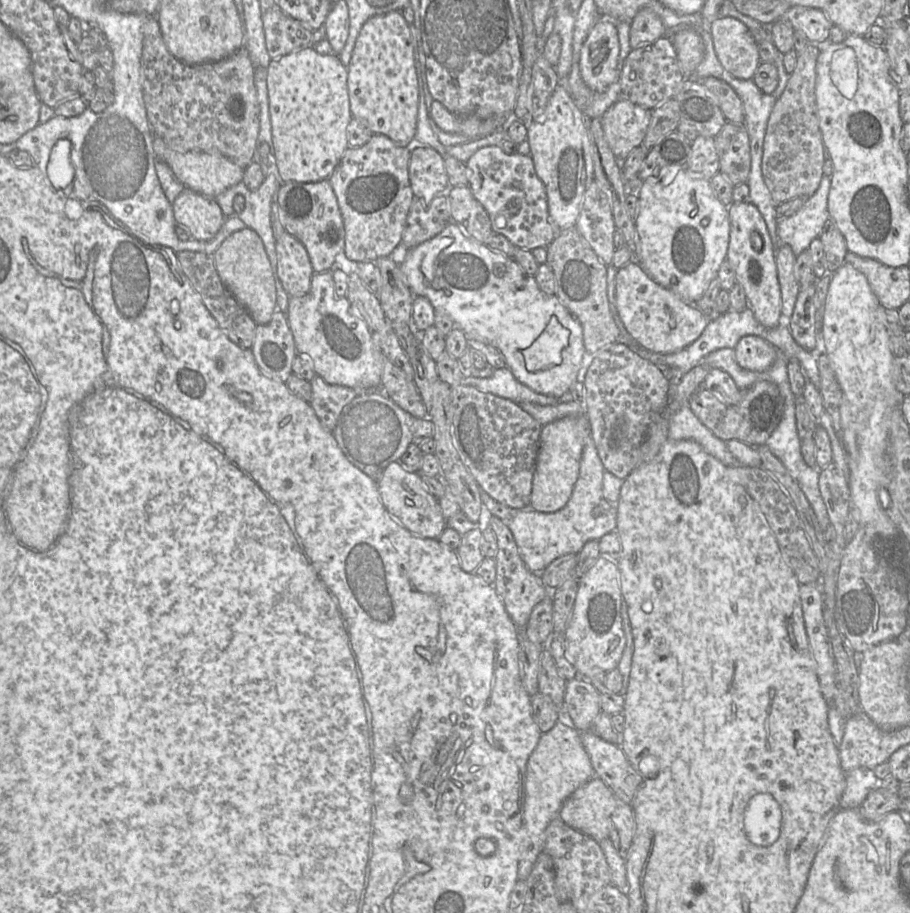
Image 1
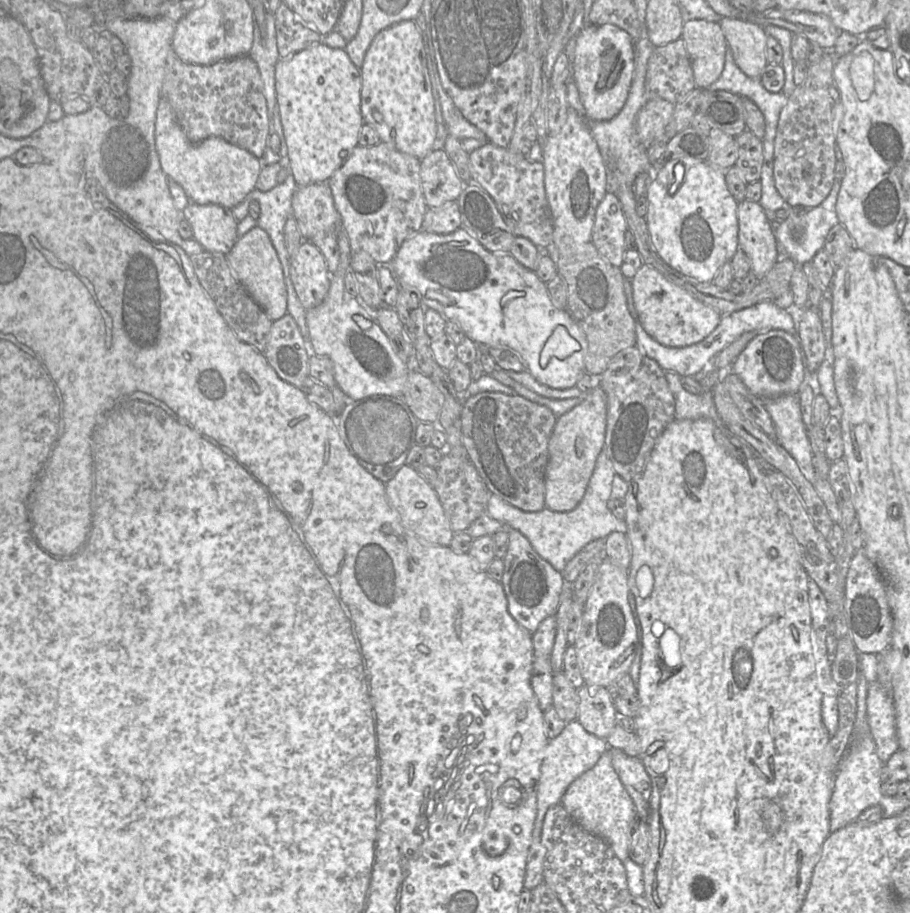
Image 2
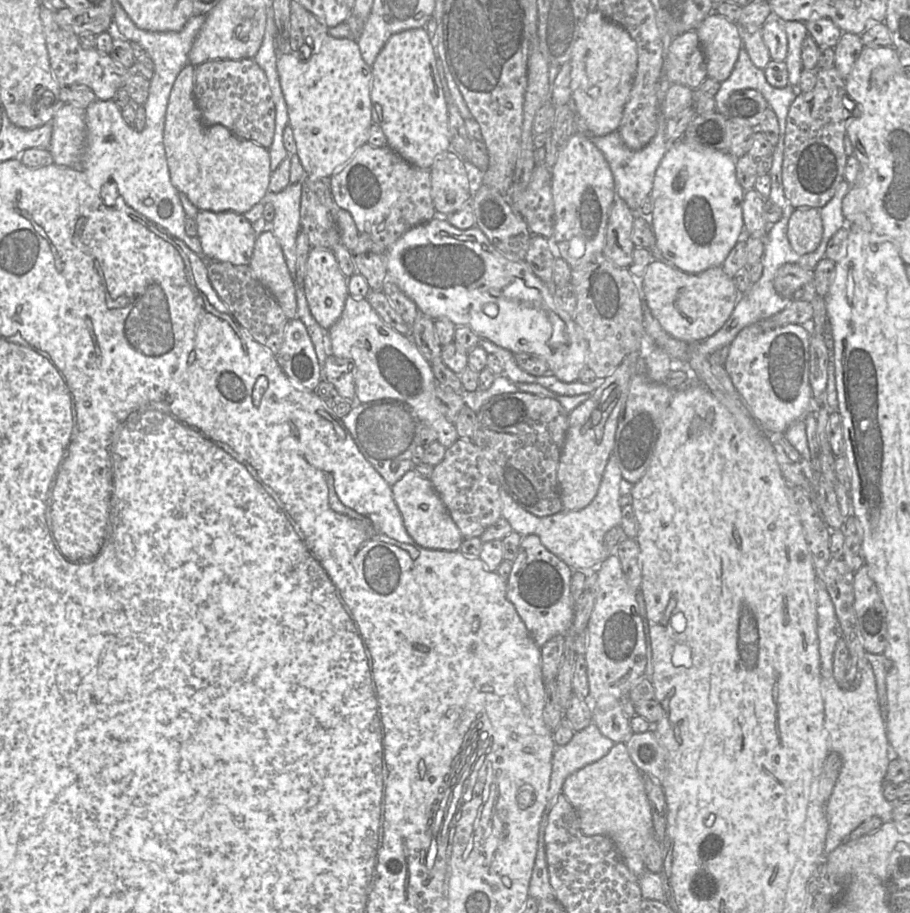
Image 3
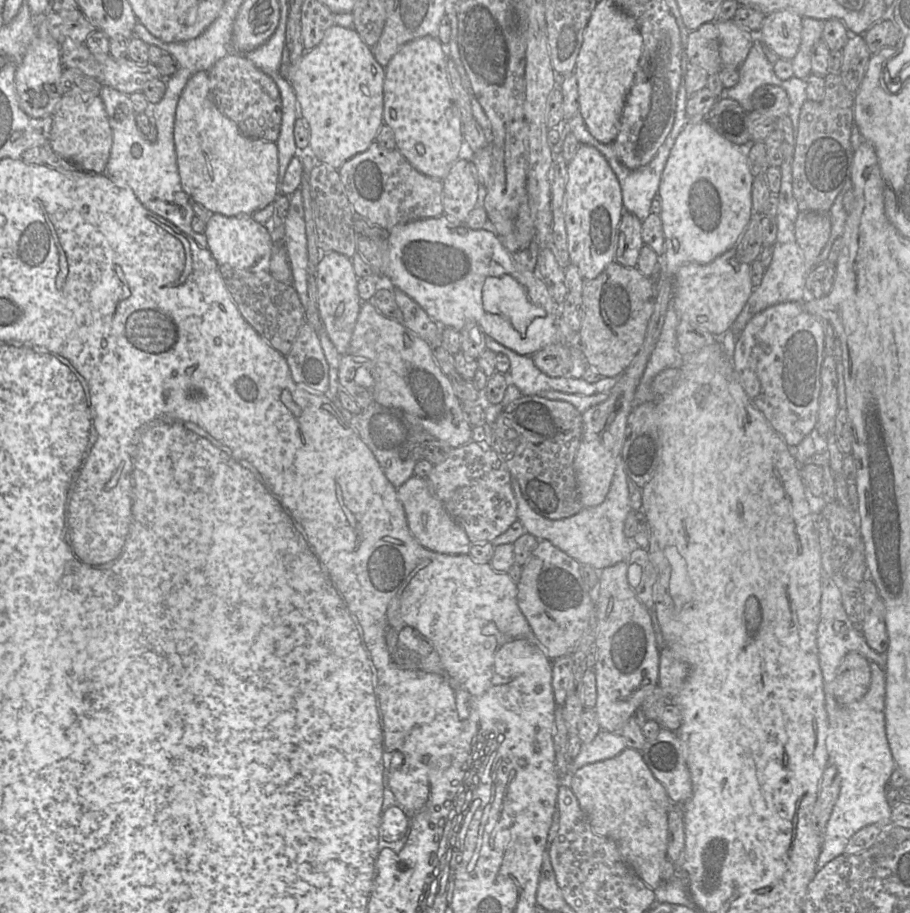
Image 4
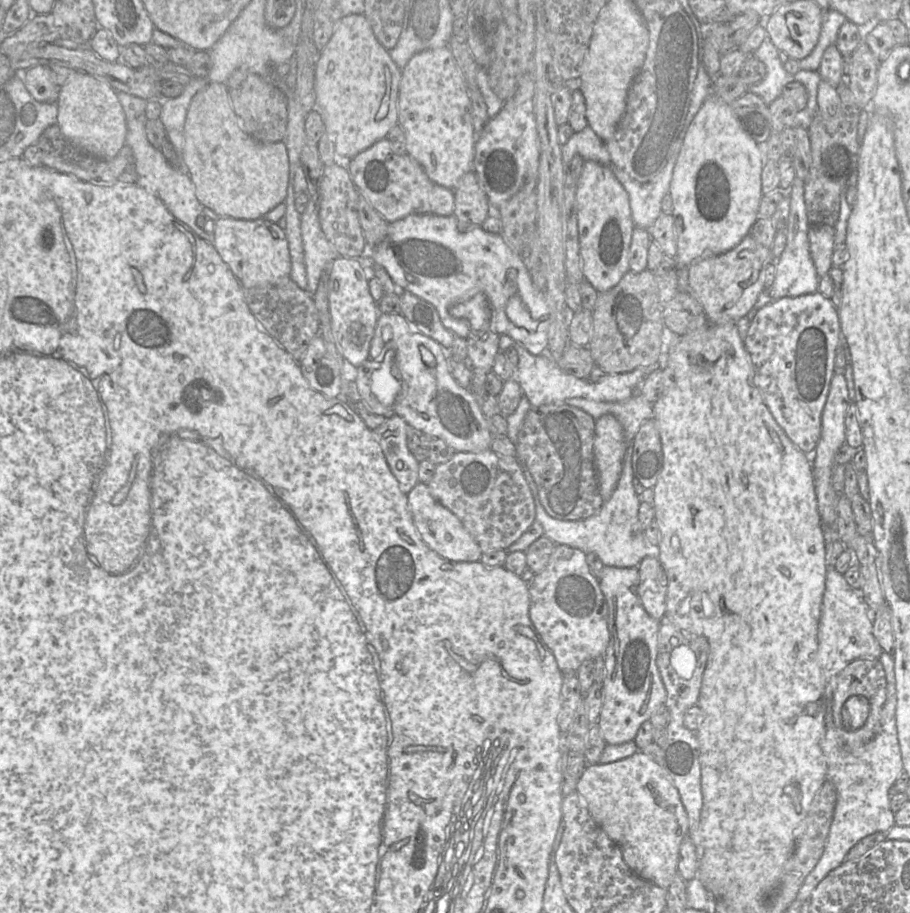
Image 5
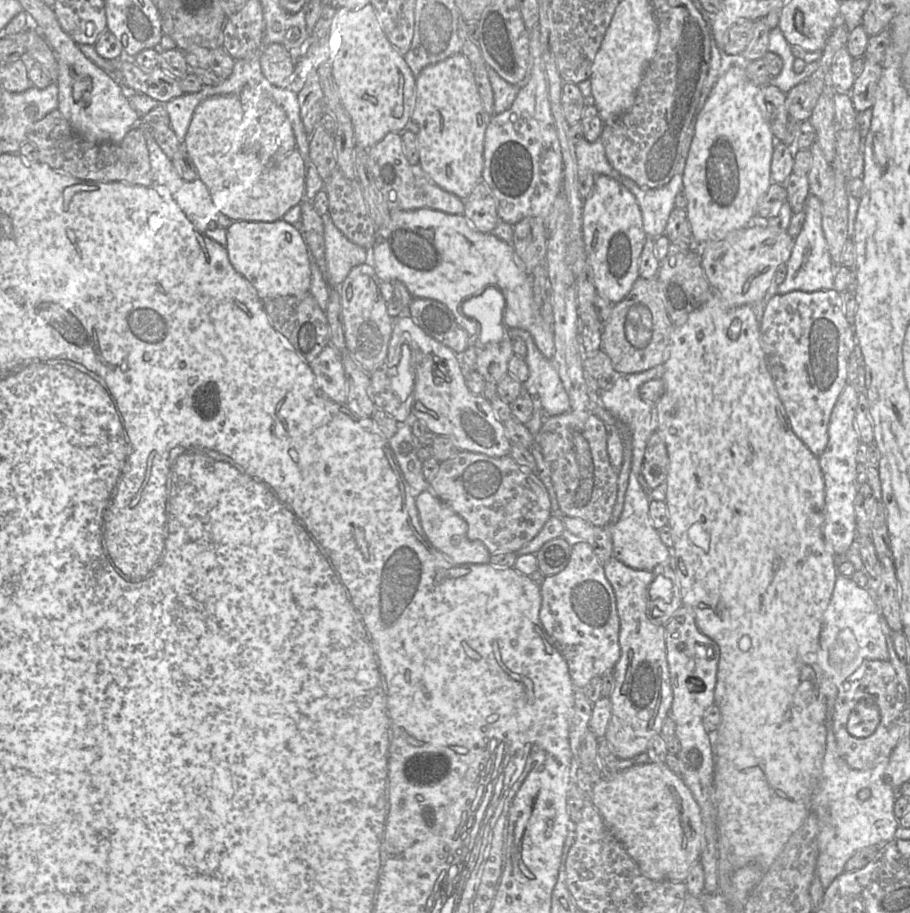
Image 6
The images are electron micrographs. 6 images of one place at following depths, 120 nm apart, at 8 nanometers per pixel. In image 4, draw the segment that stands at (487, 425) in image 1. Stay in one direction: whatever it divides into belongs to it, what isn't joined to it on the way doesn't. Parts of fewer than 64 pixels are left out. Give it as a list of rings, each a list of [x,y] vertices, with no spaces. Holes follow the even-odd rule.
[[[521,395],[505,407],[491,428],[491,448],[506,465],[511,478],[518,482],[524,499],[536,513],[558,520],[573,516],[584,508],[574,470],[575,455],[582,439],[583,420],[582,413],[572,404],[539,395]]]

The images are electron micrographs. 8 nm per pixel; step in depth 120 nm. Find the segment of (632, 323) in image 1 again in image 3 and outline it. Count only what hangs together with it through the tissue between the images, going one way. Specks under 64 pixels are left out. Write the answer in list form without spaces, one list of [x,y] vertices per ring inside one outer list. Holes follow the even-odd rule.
[[[655,258],[646,268],[642,288],[647,306],[661,328],[676,340],[698,343],[719,331],[740,297],[733,277],[729,277],[721,266],[701,273],[687,273],[671,262]]]

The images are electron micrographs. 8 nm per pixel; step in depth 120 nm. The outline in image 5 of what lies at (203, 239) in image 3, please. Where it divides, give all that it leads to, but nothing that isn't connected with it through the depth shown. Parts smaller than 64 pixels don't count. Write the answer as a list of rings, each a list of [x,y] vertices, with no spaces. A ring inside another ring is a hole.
[[[221,217],[215,222],[214,247],[241,286],[259,287],[290,279],[291,257],[285,231],[263,218],[256,220]]]

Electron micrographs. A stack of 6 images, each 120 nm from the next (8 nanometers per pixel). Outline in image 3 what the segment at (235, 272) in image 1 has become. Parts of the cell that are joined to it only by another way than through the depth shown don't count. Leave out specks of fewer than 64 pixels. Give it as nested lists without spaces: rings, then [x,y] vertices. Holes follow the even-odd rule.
[[[265,231],[257,236],[248,266],[288,319],[298,317],[294,282],[282,248],[272,232]]]

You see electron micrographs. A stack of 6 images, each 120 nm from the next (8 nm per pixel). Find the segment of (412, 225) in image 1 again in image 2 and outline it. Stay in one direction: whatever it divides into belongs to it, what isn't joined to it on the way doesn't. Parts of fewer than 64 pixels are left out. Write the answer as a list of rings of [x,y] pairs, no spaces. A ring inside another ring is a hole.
[[[456,201],[440,207],[428,208],[422,222],[422,231],[435,234],[450,234],[461,228],[461,214]]]

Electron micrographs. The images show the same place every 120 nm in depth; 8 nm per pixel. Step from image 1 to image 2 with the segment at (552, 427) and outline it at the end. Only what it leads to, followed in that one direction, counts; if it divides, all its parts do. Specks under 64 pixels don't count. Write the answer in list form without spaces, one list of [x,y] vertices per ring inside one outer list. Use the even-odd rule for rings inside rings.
[[[598,385],[586,399],[557,418],[548,442],[548,463],[545,470],[545,507],[560,512],[573,510],[582,500],[597,457],[605,443],[608,398]]]

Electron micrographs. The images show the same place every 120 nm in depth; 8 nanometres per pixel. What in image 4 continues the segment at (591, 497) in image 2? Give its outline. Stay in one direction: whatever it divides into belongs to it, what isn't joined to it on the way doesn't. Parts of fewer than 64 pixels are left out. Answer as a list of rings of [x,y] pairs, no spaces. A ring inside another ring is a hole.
[[[619,455],[610,489],[601,504],[584,507],[577,514],[567,518],[551,520],[536,513],[529,506],[522,495],[518,482],[512,478],[511,486],[517,502],[518,521],[525,527],[527,533],[538,540],[547,540],[581,565],[587,564],[597,571],[602,571],[619,562],[627,561],[633,549],[638,547],[633,538],[628,538],[624,534],[625,520],[632,510],[627,479],[624,461]]]

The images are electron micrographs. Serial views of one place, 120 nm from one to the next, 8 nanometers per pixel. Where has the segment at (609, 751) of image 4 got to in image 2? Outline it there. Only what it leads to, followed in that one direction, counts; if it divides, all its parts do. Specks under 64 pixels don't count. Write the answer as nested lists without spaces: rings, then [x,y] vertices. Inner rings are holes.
[[[577,720],[566,723],[563,731],[557,737],[548,741],[540,767],[531,842],[536,839],[537,832],[539,832],[538,842],[542,842],[542,826],[548,809],[561,802],[568,786],[592,768],[607,749],[608,744],[605,739],[587,732]],[[533,833],[536,833],[536,835],[533,835]]]

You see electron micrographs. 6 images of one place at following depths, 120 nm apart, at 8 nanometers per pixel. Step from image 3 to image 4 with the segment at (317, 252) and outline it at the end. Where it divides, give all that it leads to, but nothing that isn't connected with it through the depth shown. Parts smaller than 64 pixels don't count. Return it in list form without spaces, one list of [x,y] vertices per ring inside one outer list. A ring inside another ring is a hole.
[[[327,252],[317,265],[317,306],[324,329],[340,355],[348,353],[362,300],[358,280],[350,258],[337,252]]]

